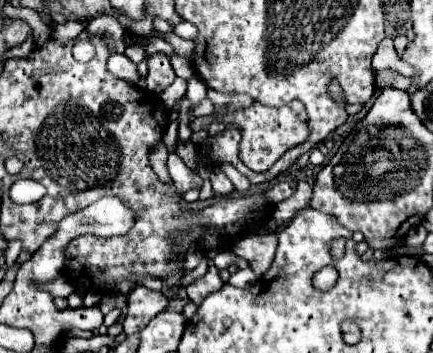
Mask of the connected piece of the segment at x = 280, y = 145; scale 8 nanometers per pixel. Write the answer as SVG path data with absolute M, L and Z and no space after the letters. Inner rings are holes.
M292 101L288 105L284 105L282 109L276 107L266 107L262 103L252 103L250 107L244 109L228 109L222 107L218 113L206 115L206 117L196 117L190 121L190 129L192 131L200 131L200 129L208 129L214 121L224 121L226 125L236 125L242 133L242 141L240 144L240 152L244 163L250 165L252 171L266 171L274 165L274 161L288 149L298 145L300 141L304 141L308 137L308 127L306 127L306 111L302 109L300 101Z

